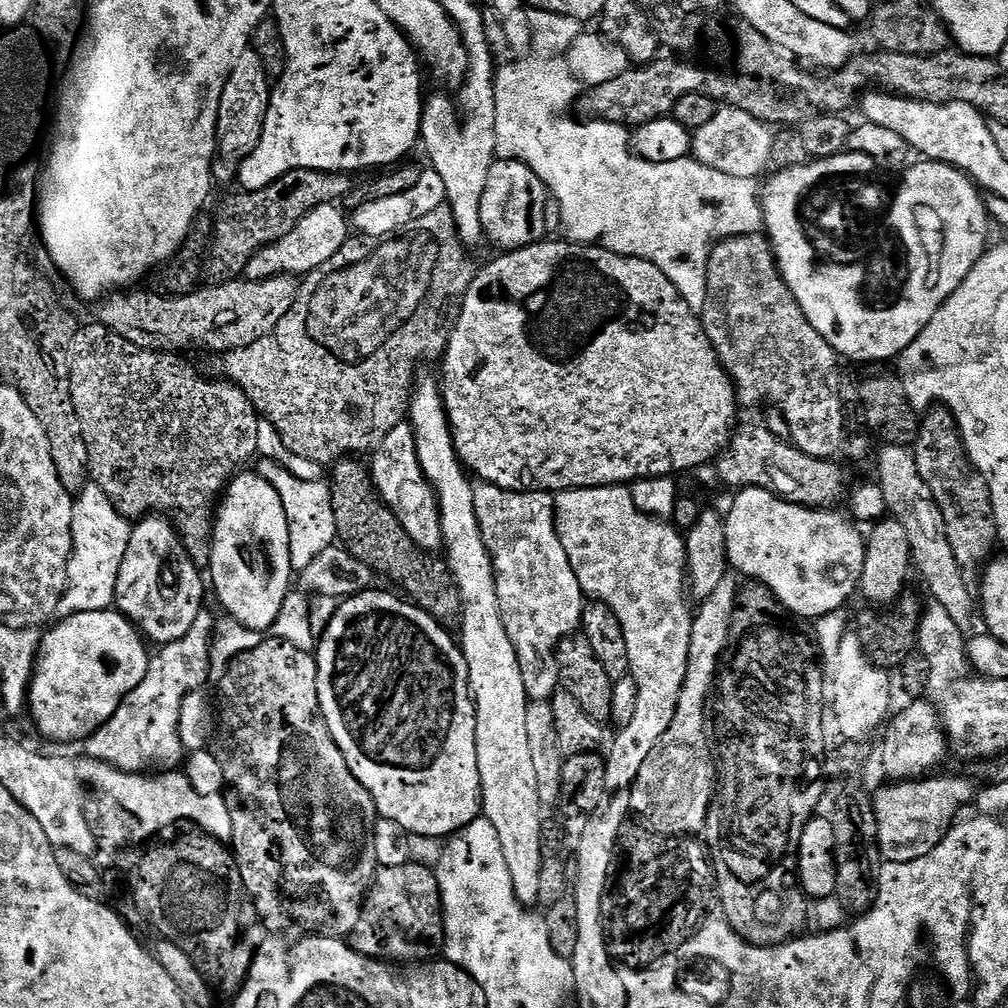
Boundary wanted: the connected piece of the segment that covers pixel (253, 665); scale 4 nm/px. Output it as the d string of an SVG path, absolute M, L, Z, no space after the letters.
M283 638L261 639L252 649L246 649L233 658L226 676L218 685L218 720L219 727L214 733L214 751L222 766L222 778L227 791L232 791L232 800L227 801L228 813L232 819L231 847L234 849L236 864L240 868L240 879L246 894L253 899L257 917L267 931L272 934L283 933L283 928L301 928L299 931L314 936L351 937L354 926L358 926L358 918L362 914L364 899L372 888L378 871L374 854L374 838L372 828L376 825L378 813L372 795L354 778L350 766L346 766L346 758L342 758L342 750L334 742L330 730L320 713L318 702L318 682L316 681L316 657L312 652L303 652L298 646L286 642Z

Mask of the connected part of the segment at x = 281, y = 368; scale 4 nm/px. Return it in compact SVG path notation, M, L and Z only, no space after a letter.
M298 302L274 326L274 330L266 338L254 342L250 346L227 353L229 368L227 375L240 389L249 396L256 405L257 412L266 418L277 434L284 440L288 450L310 462L323 466L331 466L338 460L355 457L356 452L371 453L379 448L380 443L405 419L406 409L410 404L408 382L403 377L386 374L384 366L377 364L372 356L360 366L346 367L338 358L330 354L330 348L322 342L312 342L308 336L300 336L300 326L296 322L298 316Z

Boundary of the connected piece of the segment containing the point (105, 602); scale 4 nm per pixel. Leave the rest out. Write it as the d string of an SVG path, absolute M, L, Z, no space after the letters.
M101 488L80 489L72 506L72 556L68 560L68 588L60 600L61 613L89 612L109 607L115 601L118 570L122 570L132 530L129 517L117 510Z

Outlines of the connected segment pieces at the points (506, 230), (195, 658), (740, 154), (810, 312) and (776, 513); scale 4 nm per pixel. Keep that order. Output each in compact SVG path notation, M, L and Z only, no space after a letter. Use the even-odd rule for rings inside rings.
M496 160L482 194L482 230L487 243L497 244L504 252L541 243L548 228L548 216L544 213L547 204L550 204L550 193L534 170L520 160Z
M207 589L204 593L206 610L200 611L194 624L182 637L161 647L157 651L159 653L149 659L146 678L129 696L125 696L119 710L88 737L86 752L89 757L113 764L123 772L141 774L153 770L172 770L181 763L180 752L185 751L184 743L180 740L182 702L188 692L199 689L209 676L210 647L216 618L208 611L218 607L216 592Z
M724 106L714 114L714 118L710 118L710 122L706 122L706 126L695 129L691 137L691 155L699 164L722 170L722 174L756 180L759 172L769 171L768 163L772 160L772 132L769 125L755 120L745 111Z
M844 150L836 156L811 159L804 165L793 163L790 168L784 168L781 172L774 173L775 171L773 171L767 177L767 179L769 178L768 185L765 188L763 185L762 209L764 220L762 224L774 249L776 262L780 269L780 277L784 279L784 285L792 291L792 297L798 302L798 306L804 317L810 322L810 326L814 326L814 330L818 334L822 334L824 341L836 351L837 357L843 358L845 356L848 360L864 360L863 362L895 361L912 345L914 338L918 338L918 334L928 325L933 314L945 304L948 296L964 281L968 271L979 262L980 257L986 251L984 235L987 234L988 228L990 229L990 221L988 212L984 208L984 197L981 189L958 168L935 162L919 163L914 165L912 169L909 167L903 173L908 184L904 184L904 192L900 192L900 200L896 200L892 220L888 220L888 228L884 228L884 232L880 232L880 244L884 244L884 240L888 240L888 244L892 244L892 240L896 240L896 244L900 244L900 256L892 256L892 252L884 252L884 248L872 248L872 244L868 244L868 248L864 248L864 244L860 244L860 256L856 256L856 252L852 252L852 240L836 240L836 228L832 228L832 224L836 224L836 212L840 212L840 200L836 200L836 196L832 196L832 184L840 184L840 176L844 176L844 172L864 172L864 168L868 168L868 155L866 153ZM816 184L820 184L820 192L824 192L824 196L816 196ZM812 208L816 208L816 212L820 212L820 208L828 208L828 212L820 212L820 220L824 220L824 216L828 216L828 220L832 220L832 224L828 224L828 236L824 236L824 224L820 224L820 220L816 220L816 224L812 224Z
M742 488L734 495L734 506L730 506L730 514L724 517L724 533L726 534L726 550L728 551L728 564L736 567L738 571L752 582L759 582L767 586L772 591L773 596L779 600L785 609L789 608L791 615L796 618L819 618L831 612L840 612L843 604L852 596L852 591L857 591L862 566L864 565L864 545L865 537L860 536L859 527L851 519L842 517L836 510L821 510L819 508L804 508L801 504L792 504L788 500L776 496L773 492L767 492L761 488Z

